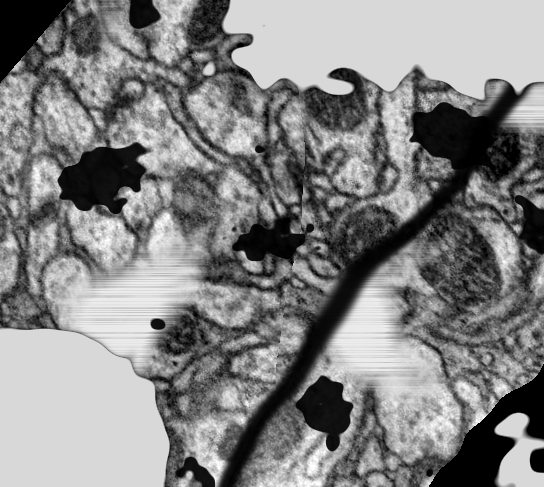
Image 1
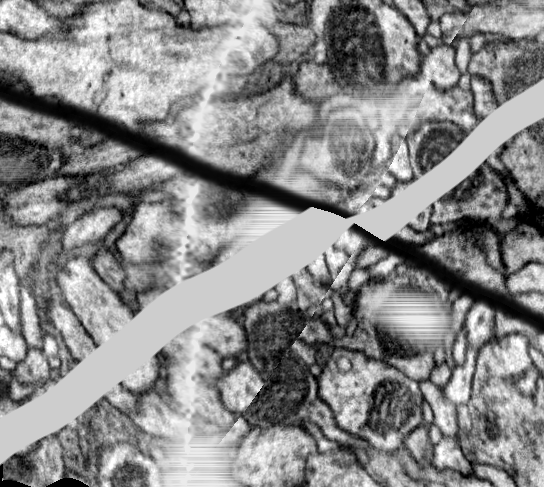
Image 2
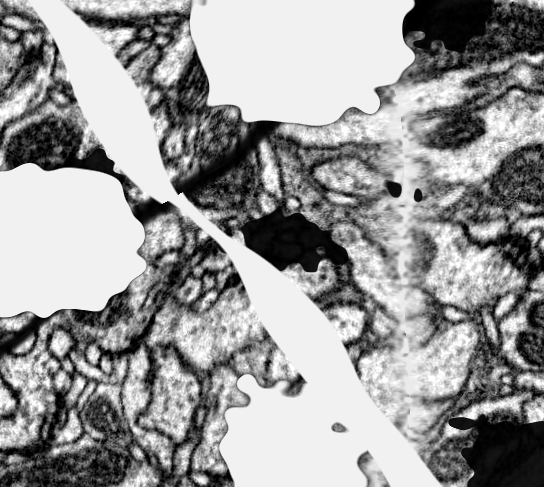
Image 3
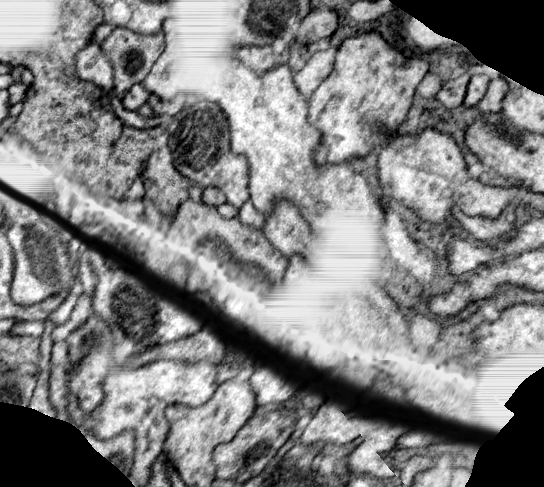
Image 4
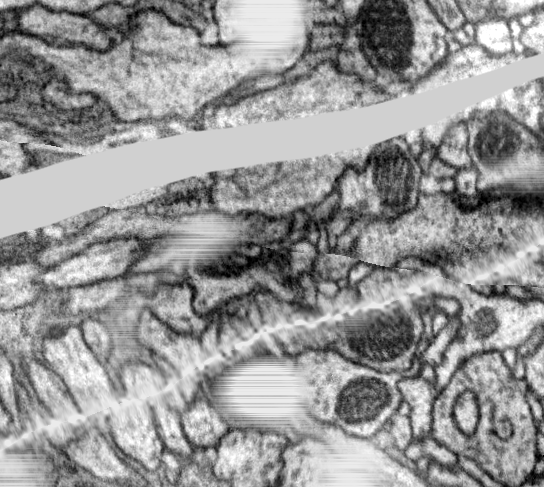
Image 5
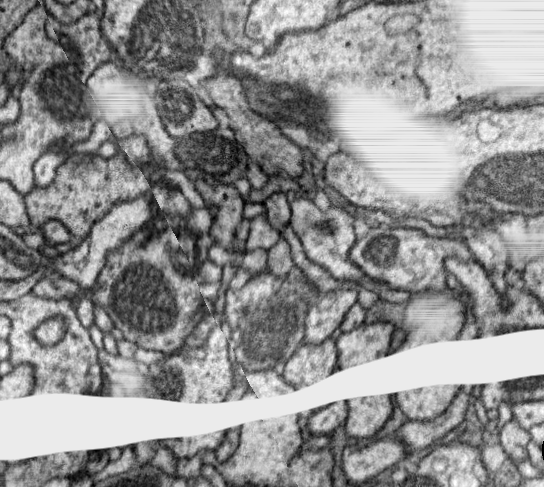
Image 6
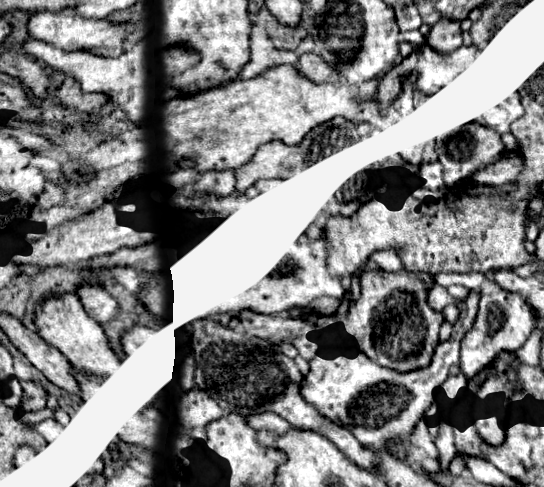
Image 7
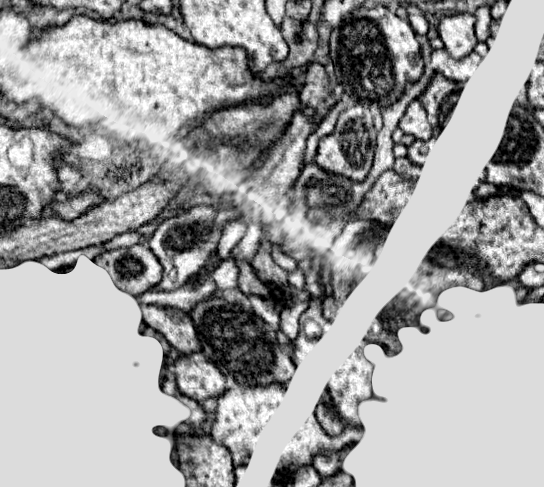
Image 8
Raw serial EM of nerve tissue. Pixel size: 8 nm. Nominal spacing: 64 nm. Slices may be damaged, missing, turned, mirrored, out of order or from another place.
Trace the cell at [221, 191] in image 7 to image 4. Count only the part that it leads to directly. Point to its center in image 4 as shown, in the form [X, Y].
[247, 214]

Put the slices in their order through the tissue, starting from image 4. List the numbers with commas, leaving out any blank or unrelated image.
4, 7, 5, 2, 8, 6, 1, 3

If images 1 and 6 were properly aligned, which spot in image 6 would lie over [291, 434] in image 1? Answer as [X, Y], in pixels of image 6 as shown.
[403, 53]

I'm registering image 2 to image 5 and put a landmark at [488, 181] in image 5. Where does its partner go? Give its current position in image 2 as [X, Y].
[440, 218]

